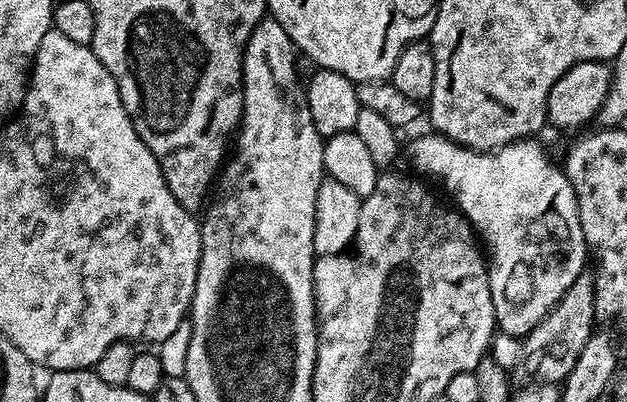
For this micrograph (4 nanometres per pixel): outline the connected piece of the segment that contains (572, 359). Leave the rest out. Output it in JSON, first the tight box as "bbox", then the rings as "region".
{"bbox":[518,270,596,384],"region":[[[584,270],[561,294],[561,298],[549,310],[549,314],[528,336],[522,337],[523,353],[519,355],[518,367],[523,368],[528,381],[537,384],[559,384],[566,380],[569,370],[573,370],[581,350],[585,350],[585,342],[589,342],[592,332],[596,331],[595,319],[595,273]]]}

